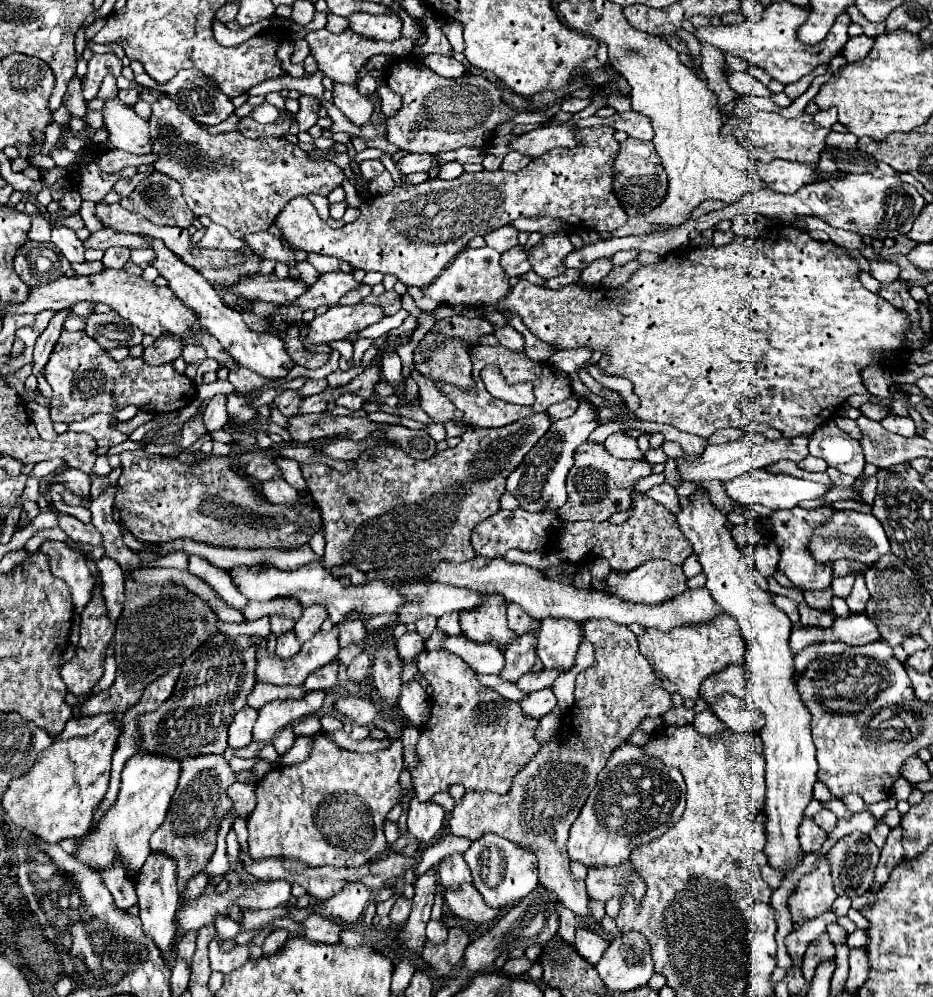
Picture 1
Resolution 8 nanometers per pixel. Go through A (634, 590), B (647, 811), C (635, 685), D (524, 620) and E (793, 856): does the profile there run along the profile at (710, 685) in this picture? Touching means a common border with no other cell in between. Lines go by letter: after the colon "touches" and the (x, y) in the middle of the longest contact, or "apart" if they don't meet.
A: apart
B: apart
C: apart
D: apart
E: touches (746, 680)

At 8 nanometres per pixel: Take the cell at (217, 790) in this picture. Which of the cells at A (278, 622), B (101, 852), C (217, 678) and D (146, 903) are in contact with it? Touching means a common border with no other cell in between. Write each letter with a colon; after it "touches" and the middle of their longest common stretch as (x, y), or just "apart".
A: apart
B: touches (167, 809)
C: touches (202, 755)
D: touches (176, 866)

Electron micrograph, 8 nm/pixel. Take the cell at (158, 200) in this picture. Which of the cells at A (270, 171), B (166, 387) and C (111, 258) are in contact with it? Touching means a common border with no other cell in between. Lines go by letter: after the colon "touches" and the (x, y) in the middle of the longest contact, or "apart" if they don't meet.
A: touches (180, 189)
B: apart
C: apart

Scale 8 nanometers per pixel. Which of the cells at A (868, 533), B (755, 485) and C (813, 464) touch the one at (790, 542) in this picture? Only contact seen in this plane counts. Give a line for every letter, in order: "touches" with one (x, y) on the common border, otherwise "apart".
A: touches (810, 540)
B: touches (785, 509)
C: apart

